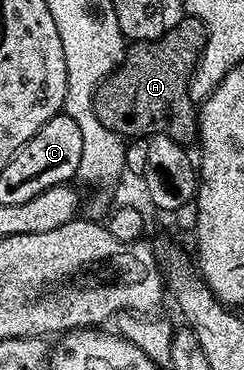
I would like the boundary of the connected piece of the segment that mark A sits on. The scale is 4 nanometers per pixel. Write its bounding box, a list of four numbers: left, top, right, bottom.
[94,16,206,147]

